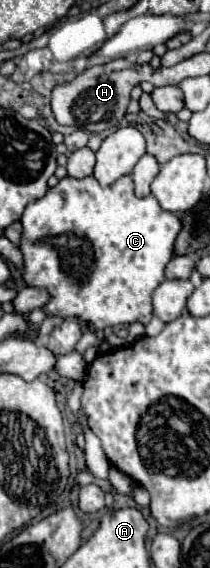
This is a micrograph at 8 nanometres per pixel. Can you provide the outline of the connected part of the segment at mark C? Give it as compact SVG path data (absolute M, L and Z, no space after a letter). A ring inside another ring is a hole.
M85 176L85 178L61 178L59 184L55 188L49 188L47 194L35 202L31 202L23 216L21 216L21 222L23 222L23 234L21 234L21 244L19 244L19 250L23 254L23 268L21 268L21 276L23 276L23 282L27 286L35 286L35 288L45 288L49 292L49 302L43 306L43 312L47 316L59 316L59 318L79 318L83 322L91 322L97 330L103 330L107 326L119 326L119 324L133 324L133 322L141 322L141 324L147 324L153 316L153 308L151 308L151 294L153 290L165 280L163 276L163 266L167 266L167 262L173 258L173 244L175 244L175 238L179 234L179 230L183 228L183 222L179 216L171 214L171 212L165 212L161 210L159 202L153 198L153 196L147 196L147 198L137 198L133 194L133 182L131 182L131 176L121 176L117 182L113 182L111 186L107 188L101 188L99 182L93 178L93 176Z

